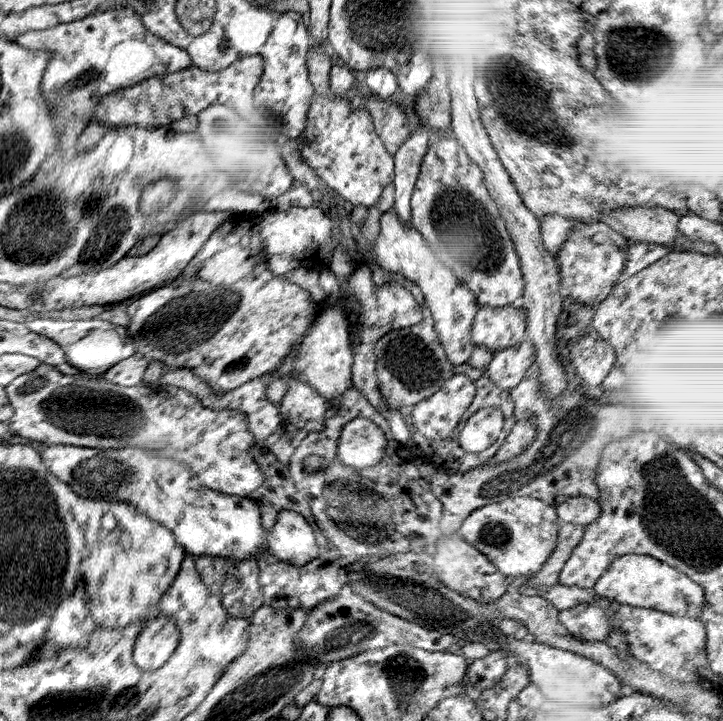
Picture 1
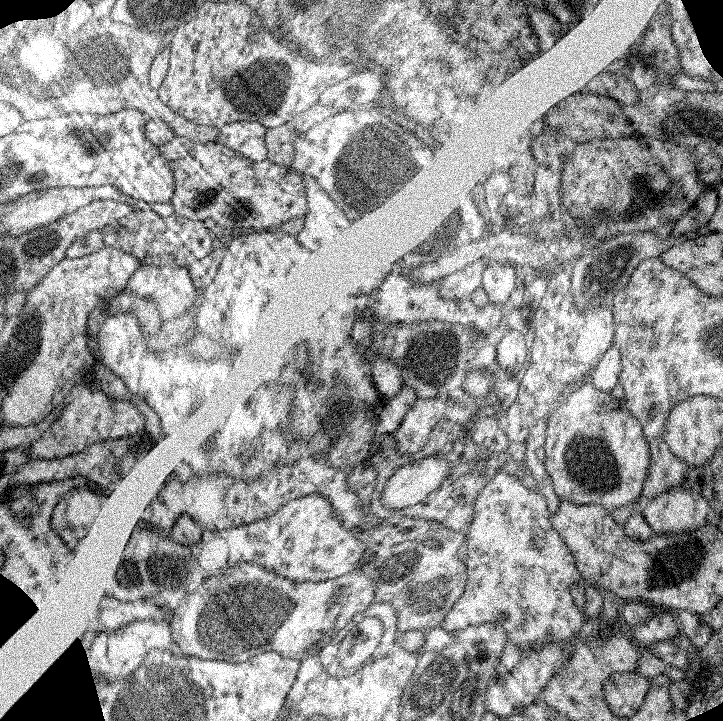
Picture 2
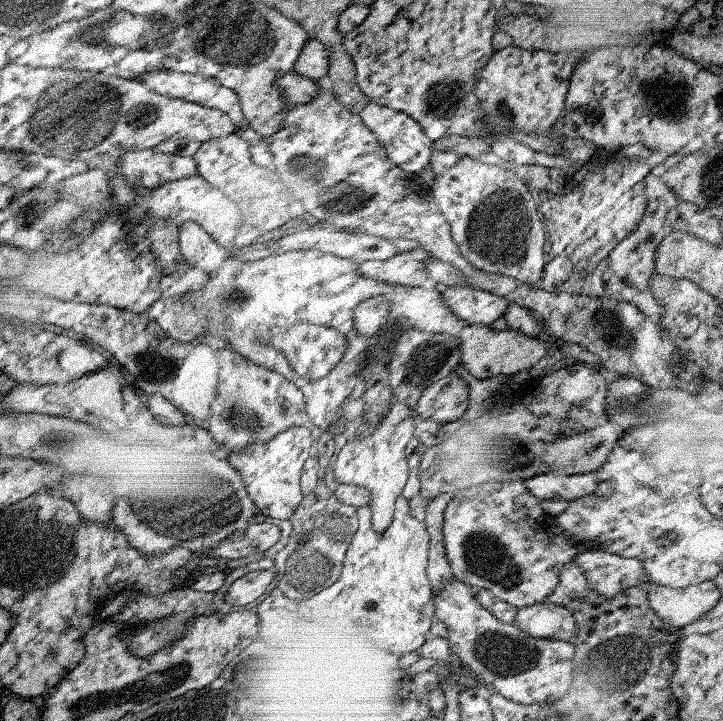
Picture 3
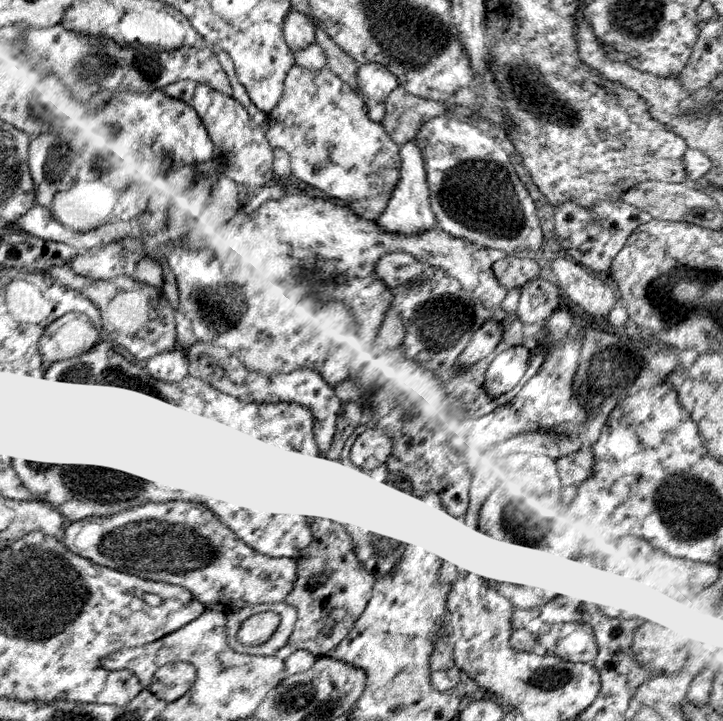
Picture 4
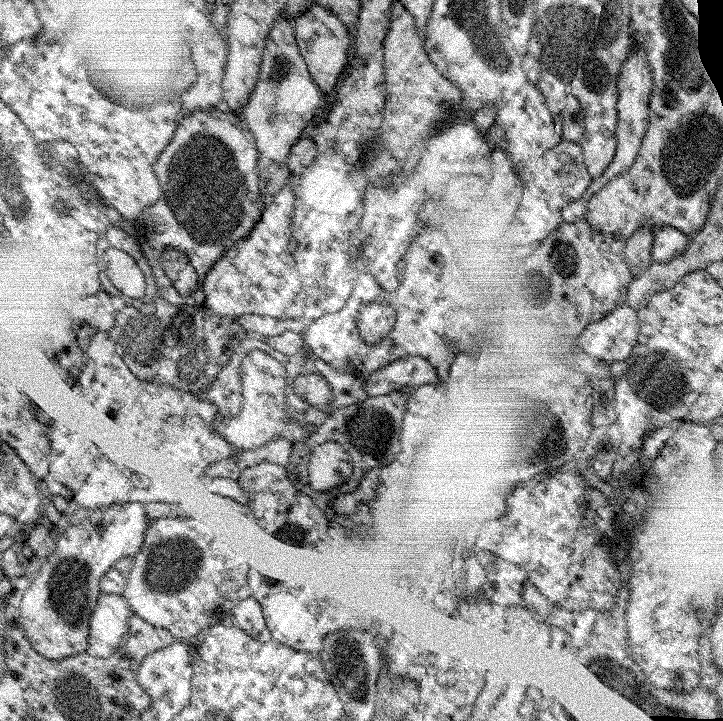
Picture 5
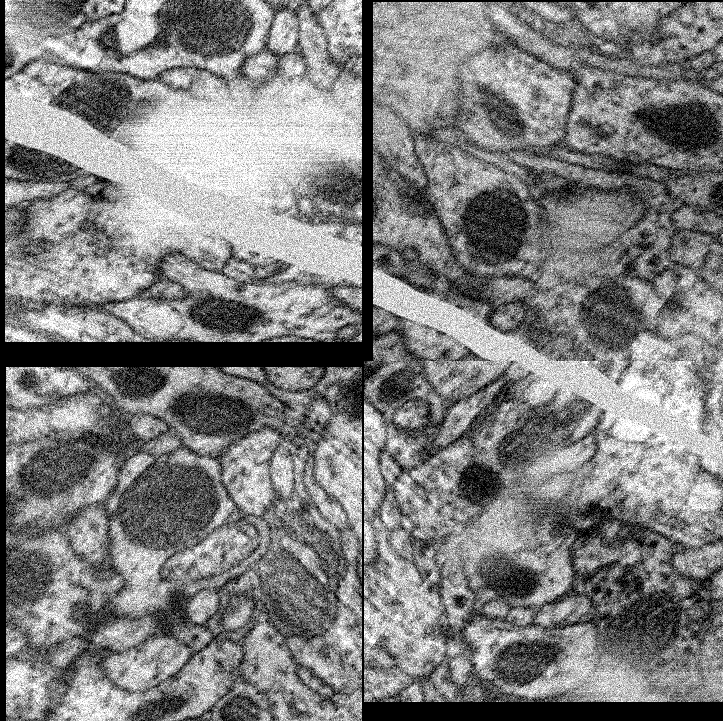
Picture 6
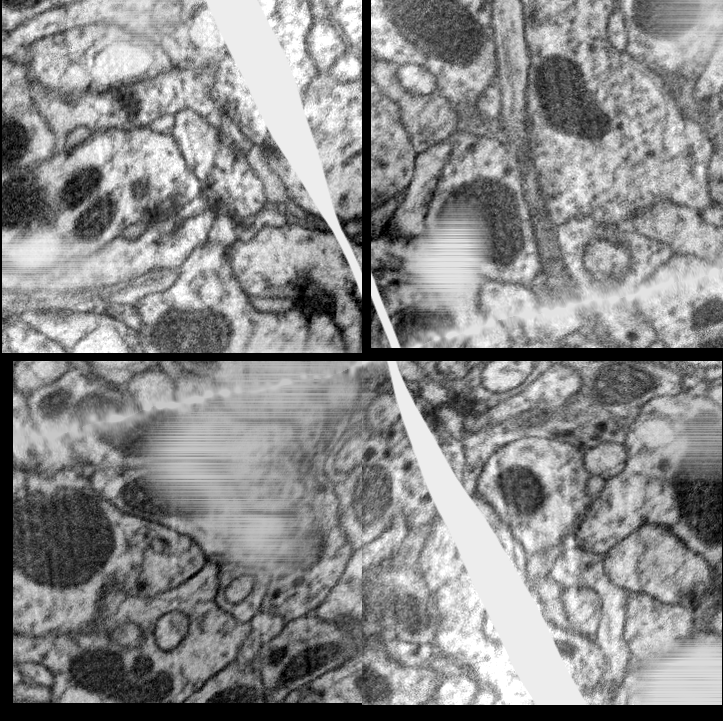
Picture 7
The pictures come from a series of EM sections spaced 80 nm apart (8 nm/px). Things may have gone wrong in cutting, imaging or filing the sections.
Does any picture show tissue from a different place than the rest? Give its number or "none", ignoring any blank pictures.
none

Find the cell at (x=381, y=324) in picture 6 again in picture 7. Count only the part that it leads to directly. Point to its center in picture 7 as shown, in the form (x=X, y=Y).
(x=408, y=220)

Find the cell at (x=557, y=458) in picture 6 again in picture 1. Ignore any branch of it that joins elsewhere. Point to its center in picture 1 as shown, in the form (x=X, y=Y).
(x=580, y=511)

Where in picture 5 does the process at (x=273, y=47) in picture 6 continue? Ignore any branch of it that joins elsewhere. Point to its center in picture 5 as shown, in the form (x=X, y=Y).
(x=668, y=243)

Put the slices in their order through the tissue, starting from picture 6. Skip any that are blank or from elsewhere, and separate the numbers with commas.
6, 3, 5, 2, 4, 7, 1

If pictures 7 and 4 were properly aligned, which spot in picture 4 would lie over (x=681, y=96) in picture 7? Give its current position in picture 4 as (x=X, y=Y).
(x=657, y=100)

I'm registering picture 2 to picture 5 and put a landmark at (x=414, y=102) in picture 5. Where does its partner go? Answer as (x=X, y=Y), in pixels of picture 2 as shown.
(x=99, y=409)

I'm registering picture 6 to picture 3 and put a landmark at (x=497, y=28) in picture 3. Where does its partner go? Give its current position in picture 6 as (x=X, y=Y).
(x=497, y=26)

